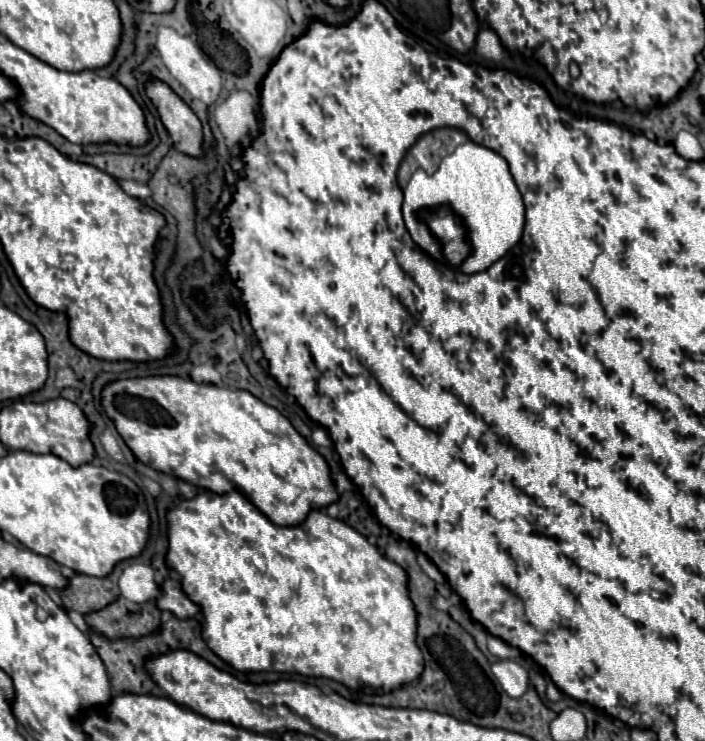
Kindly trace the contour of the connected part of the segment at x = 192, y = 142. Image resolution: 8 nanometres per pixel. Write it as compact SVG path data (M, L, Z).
M150 78L144 84L146 96L156 106L162 124L166 126L174 148L178 152L200 156L202 154L202 124L188 104L162 80Z

